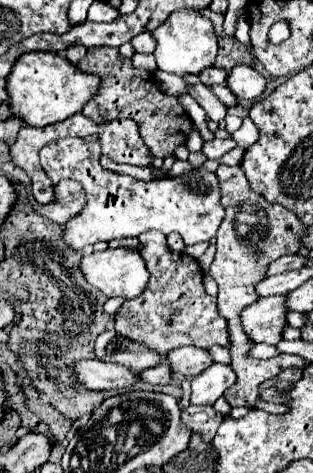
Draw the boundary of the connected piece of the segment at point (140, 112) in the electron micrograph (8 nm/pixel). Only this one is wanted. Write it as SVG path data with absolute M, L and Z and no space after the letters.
M99 46L89 48L85 58L77 64L83 72L93 72L101 78L99 92L85 104L83 114L97 124L111 122L115 118L131 118L139 124L139 132L157 158L171 156L177 146L185 144L191 132L191 118L179 104L179 98L165 96L159 92L157 84L151 80L147 70L139 70L131 64L129 58L123 58L117 48Z

